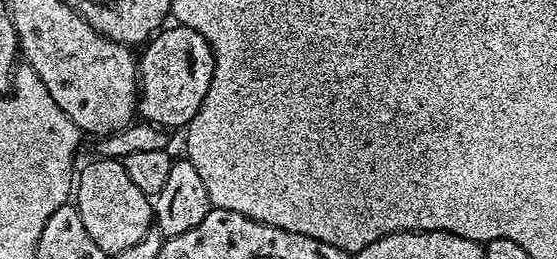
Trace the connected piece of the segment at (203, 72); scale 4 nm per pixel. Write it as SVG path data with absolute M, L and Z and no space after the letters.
M174 24L173 29L169 28L162 28L140 50L137 63L137 111L140 120L159 125L166 131L174 131L188 126L190 119L199 111L203 95L207 95L211 87L215 59L212 47L207 39L203 39L203 35L199 35L199 31L179 24Z

